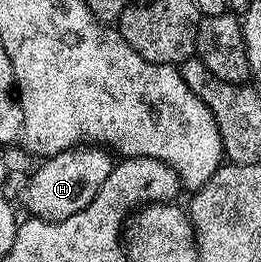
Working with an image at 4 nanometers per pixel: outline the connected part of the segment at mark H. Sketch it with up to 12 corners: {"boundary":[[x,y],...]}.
{"boundary":[[101,146],[44,157],[26,213],[62,220],[87,210],[114,157]]}

